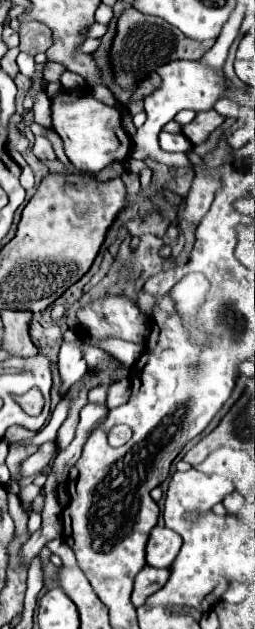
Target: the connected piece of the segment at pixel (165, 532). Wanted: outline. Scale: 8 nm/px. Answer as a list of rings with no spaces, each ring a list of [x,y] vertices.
[[[155,527],[147,543],[147,563],[153,567],[169,569],[181,549],[181,543],[183,541],[175,531],[167,527]]]

